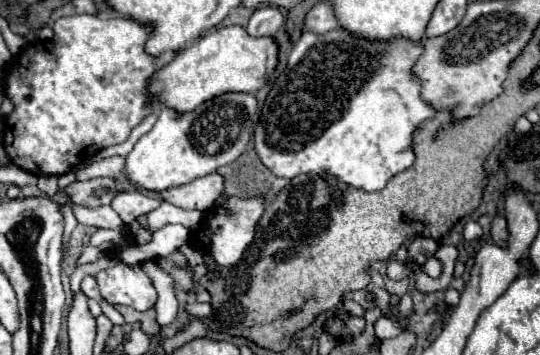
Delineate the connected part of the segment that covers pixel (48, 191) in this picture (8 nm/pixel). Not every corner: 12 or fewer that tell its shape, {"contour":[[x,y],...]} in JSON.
{"contour":[[40,175],[38,188],[52,198],[58,188],[58,176]]}

